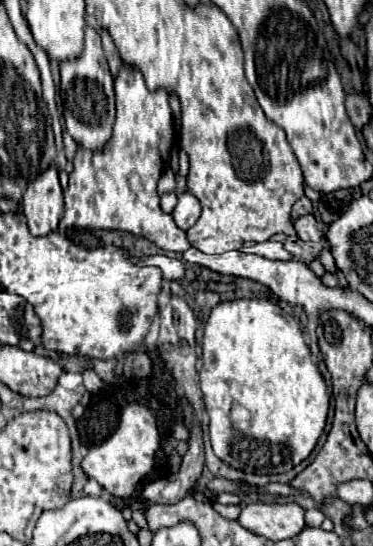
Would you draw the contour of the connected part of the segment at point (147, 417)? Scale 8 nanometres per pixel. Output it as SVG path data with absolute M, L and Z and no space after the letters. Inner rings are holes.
M131 403L123 409L121 423L113 436L108 437L101 444L91 446L81 463L83 471L91 479L99 481L99 485L111 495L133 497L133 521L140 529L147 527L147 519L145 519L145 509L139 509L137 487L143 481L143 477L147 477L147 473L153 469L155 463L153 457L157 449L159 449L159 433L157 433L155 417L149 413L147 407L139 403Z

